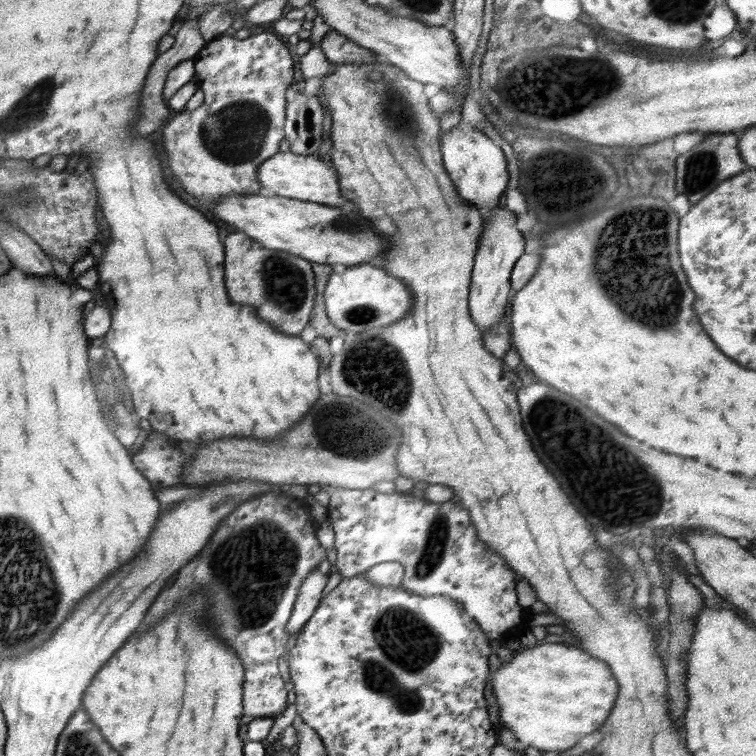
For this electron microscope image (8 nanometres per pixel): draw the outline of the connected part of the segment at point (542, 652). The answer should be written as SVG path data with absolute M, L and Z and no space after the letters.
M564 643L540 644L518 652L512 662L504 664L498 672L489 676L488 687L492 687L498 698L500 708L499 720L502 725L514 733L516 740L526 746L533 746L541 752L567 750L577 744L578 740L596 732L604 720L610 716L614 700L618 696L618 682L610 674L609 665L602 660L589 656L580 647L564 645Z

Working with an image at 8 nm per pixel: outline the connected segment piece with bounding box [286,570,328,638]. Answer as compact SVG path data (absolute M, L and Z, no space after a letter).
M319 570L310 572L306 578L302 578L302 586L298 590L298 596L292 608L288 623L286 623L286 632L293 638L296 632L302 630L302 627L316 611L318 603L322 600L324 586L328 581L328 575Z

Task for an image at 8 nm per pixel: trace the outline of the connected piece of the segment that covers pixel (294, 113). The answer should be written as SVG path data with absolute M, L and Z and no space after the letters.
M320 77L308 78L304 92L289 95L283 129L286 140L290 142L290 151L294 154L317 154L323 142L324 111L317 96L320 82Z

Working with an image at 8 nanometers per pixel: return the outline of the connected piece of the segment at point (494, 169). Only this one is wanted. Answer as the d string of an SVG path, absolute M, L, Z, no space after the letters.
M460 126L441 133L441 140L443 165L454 182L459 196L477 208L488 207L491 210L496 208L510 180L506 156L498 142L476 128L460 128Z

